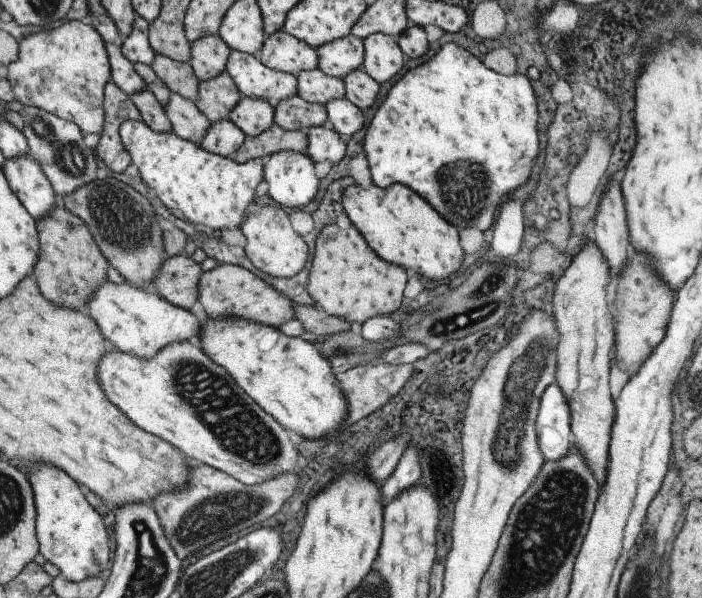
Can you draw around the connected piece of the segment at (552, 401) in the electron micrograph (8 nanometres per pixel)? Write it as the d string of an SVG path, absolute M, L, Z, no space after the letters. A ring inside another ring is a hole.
M552 382L541 394L535 424L545 462L562 458L573 444L570 407L561 388Z

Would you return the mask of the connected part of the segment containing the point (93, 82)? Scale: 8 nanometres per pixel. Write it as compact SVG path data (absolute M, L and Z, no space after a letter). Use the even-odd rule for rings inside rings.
M89 20L67 21L52 30L29 34L19 43L18 58L7 66L15 98L25 106L38 107L67 121L74 122L85 134L100 134L105 125L103 107L104 87L111 80L111 66L102 37Z

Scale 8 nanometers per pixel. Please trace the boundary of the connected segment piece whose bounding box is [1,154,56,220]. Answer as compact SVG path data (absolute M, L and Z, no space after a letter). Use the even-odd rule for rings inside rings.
M29 154L6 159L1 169L18 200L36 220L49 215L56 205L55 192L41 166Z

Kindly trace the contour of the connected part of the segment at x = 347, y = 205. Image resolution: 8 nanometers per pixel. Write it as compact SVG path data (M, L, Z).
M373 182L366 187L358 183L349 184L342 191L341 203L343 212L346 212L353 225L361 232L370 248L385 261L424 274L430 280L442 280L460 268L464 250L458 239L458 229L411 188L396 184L383 189Z

